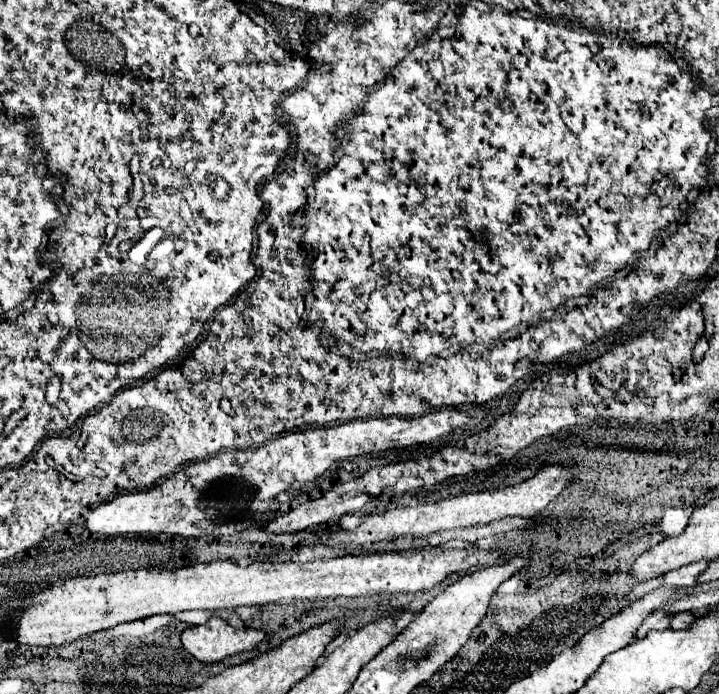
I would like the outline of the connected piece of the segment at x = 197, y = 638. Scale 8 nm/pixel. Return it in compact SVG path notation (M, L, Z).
M212 616L206 624L190 626L180 634L182 646L200 662L220 662L226 656L252 650L264 640L262 630L232 628L224 618Z

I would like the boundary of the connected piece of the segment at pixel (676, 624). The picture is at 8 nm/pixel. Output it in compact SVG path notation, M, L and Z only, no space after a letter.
M678 612L672 616L670 620L670 628L672 630L680 630L680 628L688 628L688 624L692 624L694 614L692 612Z

